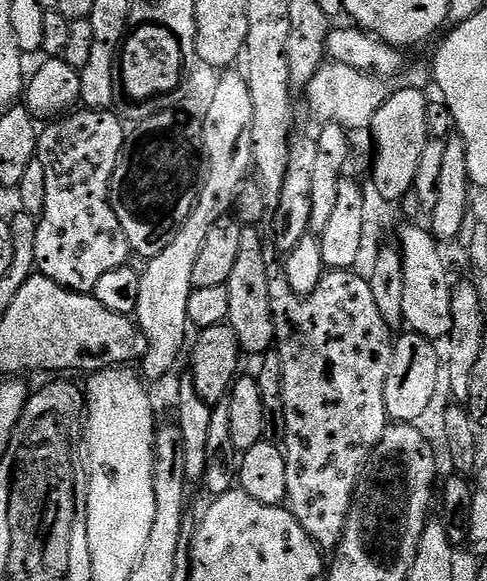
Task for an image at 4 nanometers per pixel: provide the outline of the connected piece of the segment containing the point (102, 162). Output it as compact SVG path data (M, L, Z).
M110 109L81 110L48 123L38 135L36 159L43 166L46 176L46 206L37 218L35 270L44 278L55 280L55 284L59 284L64 290L92 294L95 284L106 272L126 265L131 258L127 236L123 236L119 216L115 216L109 206L109 185L121 151L124 150L127 132L123 130L120 115Z

